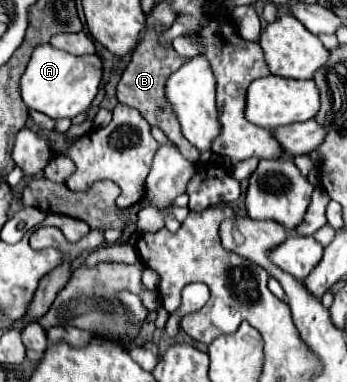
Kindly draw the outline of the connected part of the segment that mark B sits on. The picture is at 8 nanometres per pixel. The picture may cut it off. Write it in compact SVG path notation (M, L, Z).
M155 26L155 28L145 30L143 40L135 48L135 52L131 54L131 62L123 68L123 76L121 76L119 84L117 84L117 100L121 104L127 104L127 106L139 110L139 114L151 126L157 126L157 128L161 128L165 132L165 136L179 148L179 152L189 162L197 162L199 152L181 134L181 124L177 122L177 114L173 114L173 106L169 106L169 100L165 98L165 78L169 78L169 74L173 74L173 70L179 70L179 66L183 66L189 58L181 58L173 50L171 44L169 46L161 44L161 36L163 36L165 30L169 30L169 26Z

